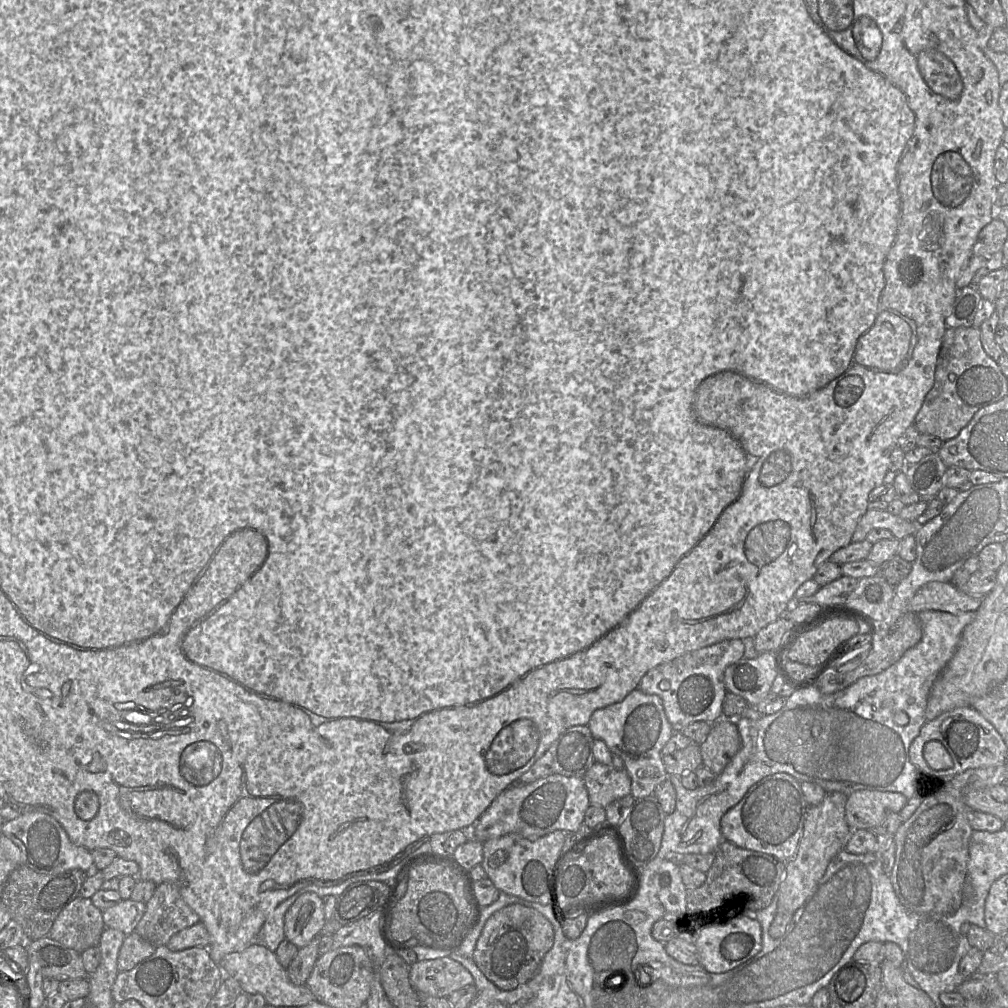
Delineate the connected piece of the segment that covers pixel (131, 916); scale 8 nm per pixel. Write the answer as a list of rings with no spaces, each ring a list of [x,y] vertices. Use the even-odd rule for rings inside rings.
[[[131,898],[122,899],[116,905],[102,911],[104,925],[128,935],[135,931],[145,907],[143,902],[133,901]]]

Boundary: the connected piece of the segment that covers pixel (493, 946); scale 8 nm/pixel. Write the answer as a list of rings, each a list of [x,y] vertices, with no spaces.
[[[510,904],[489,917],[477,940],[472,959],[483,975],[500,991],[513,991],[537,973],[553,942],[554,929],[545,916],[533,908]]]

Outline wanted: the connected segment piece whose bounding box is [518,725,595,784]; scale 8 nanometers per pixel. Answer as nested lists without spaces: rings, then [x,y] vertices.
[[[588,725],[568,728],[518,780],[529,784],[553,774],[584,777],[595,763],[594,737]]]

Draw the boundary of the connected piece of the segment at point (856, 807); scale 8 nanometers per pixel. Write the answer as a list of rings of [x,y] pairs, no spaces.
[[[858,790],[847,796],[846,821],[854,829],[873,829],[891,813],[900,813],[907,798],[898,792]]]

